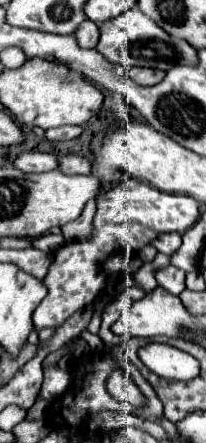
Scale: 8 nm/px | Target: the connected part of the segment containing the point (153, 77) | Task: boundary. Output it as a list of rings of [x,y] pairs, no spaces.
[[[134,66],[134,68],[128,70],[128,76],[130,76],[136,84],[142,84],[142,86],[154,86],[154,84],[162,82],[162,78],[164,78],[166,74],[160,72],[160,70],[150,70],[150,68]]]

